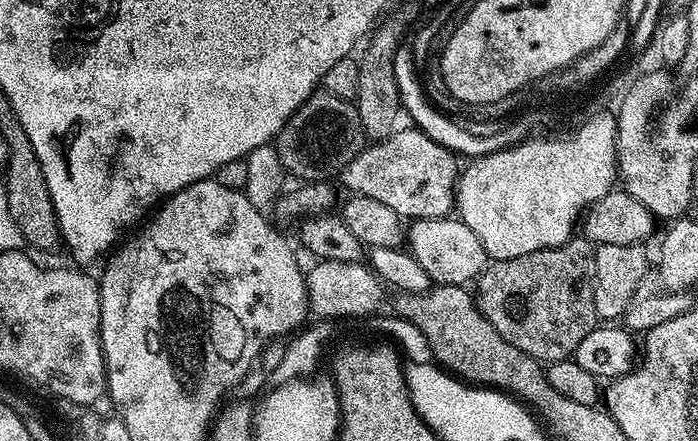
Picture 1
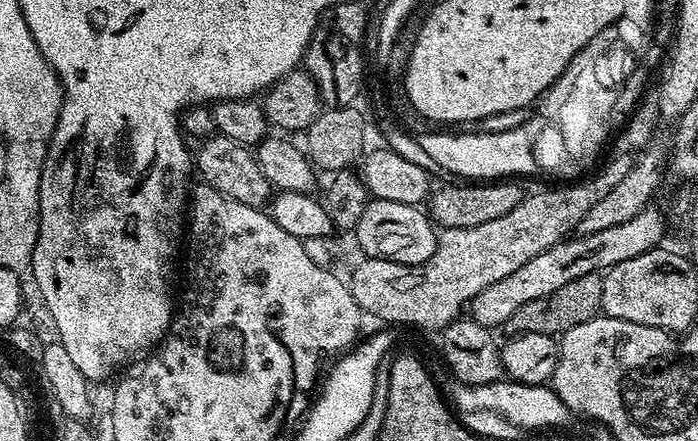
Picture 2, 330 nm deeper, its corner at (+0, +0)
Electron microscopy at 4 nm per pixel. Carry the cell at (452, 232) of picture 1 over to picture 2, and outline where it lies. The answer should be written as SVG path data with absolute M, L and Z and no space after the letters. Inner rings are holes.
M369 199L362 219L354 229L365 257L373 260L393 260L399 264L421 264L430 259L436 249L438 232L423 207L406 202Z

